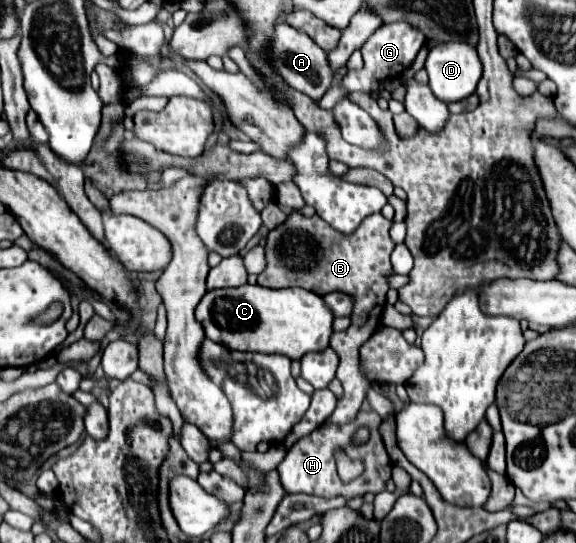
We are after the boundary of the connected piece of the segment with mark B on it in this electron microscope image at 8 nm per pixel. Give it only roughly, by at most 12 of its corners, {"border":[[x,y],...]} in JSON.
{"border":[[293,210],[259,284],[353,298],[331,336],[351,422],[369,390],[357,348],[381,324],[395,242],[383,214],[341,234]]}

